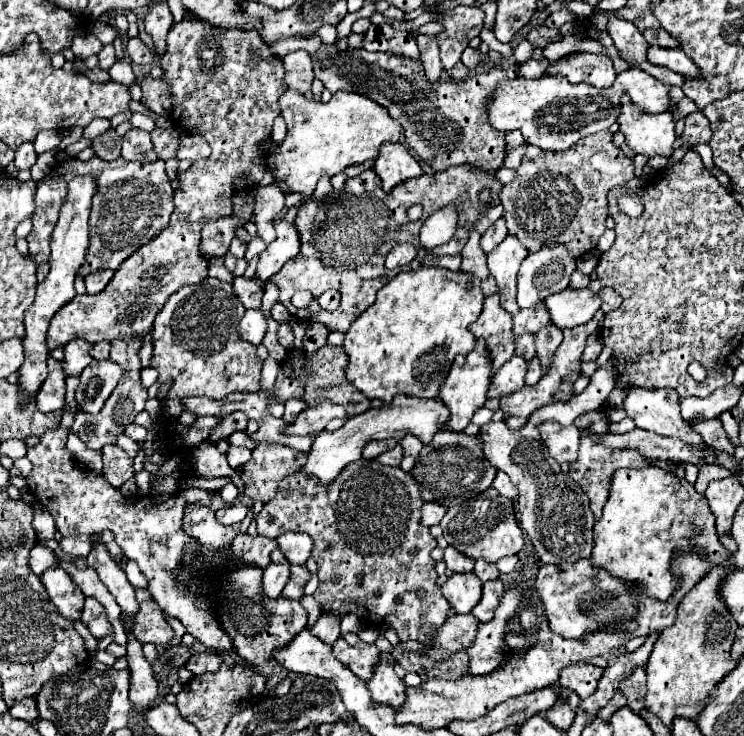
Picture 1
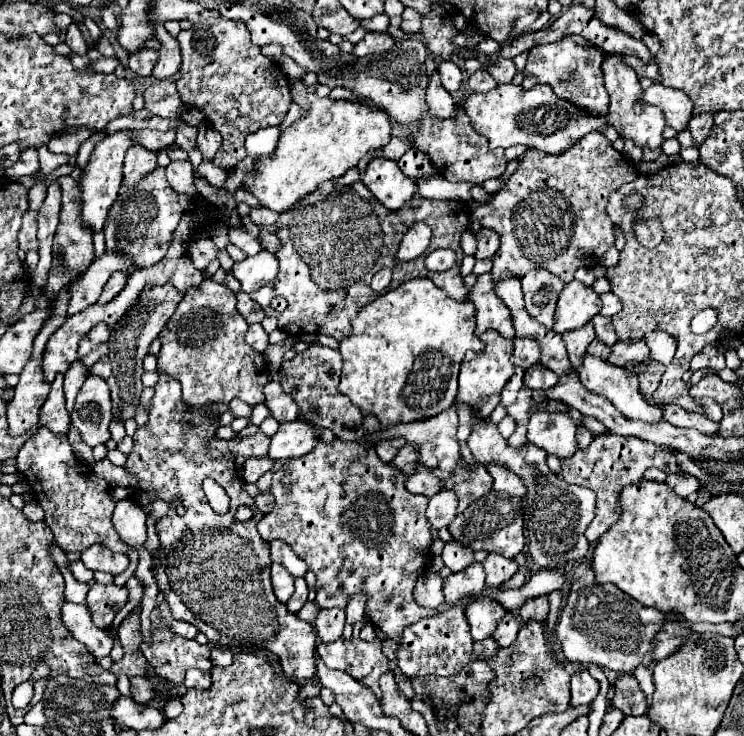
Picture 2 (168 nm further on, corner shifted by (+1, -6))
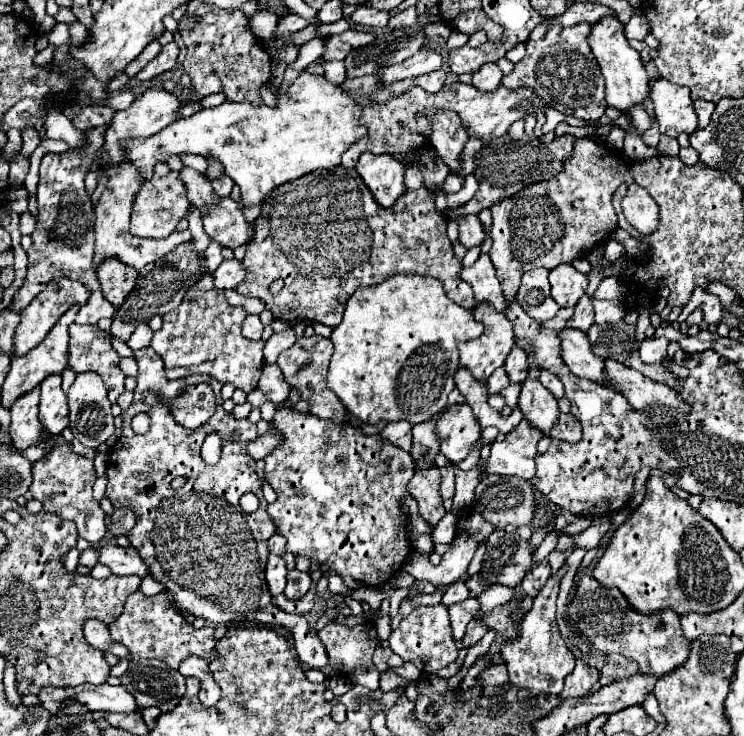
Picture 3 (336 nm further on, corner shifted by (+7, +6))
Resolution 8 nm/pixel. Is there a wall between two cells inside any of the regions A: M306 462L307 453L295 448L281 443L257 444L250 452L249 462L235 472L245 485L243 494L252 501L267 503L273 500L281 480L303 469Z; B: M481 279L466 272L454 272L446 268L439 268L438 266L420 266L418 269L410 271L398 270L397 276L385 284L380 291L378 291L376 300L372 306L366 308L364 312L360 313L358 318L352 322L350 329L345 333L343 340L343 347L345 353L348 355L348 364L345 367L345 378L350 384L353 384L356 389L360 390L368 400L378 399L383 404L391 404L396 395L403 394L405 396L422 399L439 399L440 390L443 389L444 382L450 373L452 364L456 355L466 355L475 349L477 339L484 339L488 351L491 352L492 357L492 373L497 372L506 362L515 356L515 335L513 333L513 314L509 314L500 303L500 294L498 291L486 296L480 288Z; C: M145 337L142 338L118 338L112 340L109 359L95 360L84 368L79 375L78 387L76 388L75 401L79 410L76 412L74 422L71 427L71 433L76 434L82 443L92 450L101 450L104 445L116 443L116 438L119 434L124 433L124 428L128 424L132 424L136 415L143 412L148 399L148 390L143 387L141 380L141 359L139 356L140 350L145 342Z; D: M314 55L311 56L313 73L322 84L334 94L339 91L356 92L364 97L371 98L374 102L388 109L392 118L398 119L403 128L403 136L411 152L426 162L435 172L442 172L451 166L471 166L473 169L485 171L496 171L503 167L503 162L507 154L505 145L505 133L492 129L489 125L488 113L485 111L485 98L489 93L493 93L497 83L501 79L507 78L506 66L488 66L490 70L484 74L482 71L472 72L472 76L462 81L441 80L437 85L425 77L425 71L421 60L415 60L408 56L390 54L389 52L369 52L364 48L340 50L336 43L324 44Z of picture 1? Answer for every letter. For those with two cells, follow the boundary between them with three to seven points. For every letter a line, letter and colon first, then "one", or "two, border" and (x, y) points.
A: one
B: two, border (484, 296), (479, 315), (468, 327), (469, 331), (477, 338)
C: two, border (108, 359), (113, 361), (121, 370), (117, 383), (96, 413), (78, 410)
D: one

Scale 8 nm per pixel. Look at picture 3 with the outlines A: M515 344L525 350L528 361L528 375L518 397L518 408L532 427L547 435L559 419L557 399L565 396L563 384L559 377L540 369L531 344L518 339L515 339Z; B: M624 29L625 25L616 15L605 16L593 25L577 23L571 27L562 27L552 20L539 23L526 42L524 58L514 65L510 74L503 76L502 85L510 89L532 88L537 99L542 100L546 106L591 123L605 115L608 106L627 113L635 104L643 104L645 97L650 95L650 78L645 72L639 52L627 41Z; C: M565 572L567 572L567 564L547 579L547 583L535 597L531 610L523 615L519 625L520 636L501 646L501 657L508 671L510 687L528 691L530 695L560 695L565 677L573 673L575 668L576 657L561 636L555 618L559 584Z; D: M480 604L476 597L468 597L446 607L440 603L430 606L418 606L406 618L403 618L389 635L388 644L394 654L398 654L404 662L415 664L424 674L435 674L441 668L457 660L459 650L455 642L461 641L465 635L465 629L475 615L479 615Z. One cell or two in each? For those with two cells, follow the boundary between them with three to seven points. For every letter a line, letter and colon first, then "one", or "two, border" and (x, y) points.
A: two, border (540, 369), (537, 378), (556, 399)
B: two, border (591, 25), (586, 42), (602, 75), (605, 86), (604, 100), (608, 105)
C: one
D: two, border (448, 607), (451, 635), (456, 641)

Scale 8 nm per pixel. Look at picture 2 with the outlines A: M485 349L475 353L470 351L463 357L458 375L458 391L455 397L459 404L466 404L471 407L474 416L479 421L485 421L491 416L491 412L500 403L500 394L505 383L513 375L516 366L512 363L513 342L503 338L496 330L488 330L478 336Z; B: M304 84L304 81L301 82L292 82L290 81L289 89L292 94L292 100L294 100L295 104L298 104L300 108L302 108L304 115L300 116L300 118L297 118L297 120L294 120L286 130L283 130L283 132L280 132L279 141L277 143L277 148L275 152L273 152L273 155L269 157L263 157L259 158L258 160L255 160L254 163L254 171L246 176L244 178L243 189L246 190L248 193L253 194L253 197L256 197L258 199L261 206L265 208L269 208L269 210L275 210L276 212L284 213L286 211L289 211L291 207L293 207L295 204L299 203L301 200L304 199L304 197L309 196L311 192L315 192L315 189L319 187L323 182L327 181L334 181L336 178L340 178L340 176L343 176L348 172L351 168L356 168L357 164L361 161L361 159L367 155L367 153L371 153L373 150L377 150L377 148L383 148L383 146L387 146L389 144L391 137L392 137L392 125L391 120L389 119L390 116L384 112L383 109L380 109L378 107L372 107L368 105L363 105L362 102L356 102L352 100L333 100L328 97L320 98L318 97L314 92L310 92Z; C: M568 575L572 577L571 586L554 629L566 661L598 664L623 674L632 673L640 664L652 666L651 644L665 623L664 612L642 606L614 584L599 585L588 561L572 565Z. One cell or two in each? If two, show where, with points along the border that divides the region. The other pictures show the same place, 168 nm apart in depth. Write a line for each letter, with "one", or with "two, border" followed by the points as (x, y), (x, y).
A: one
B: one
C: one

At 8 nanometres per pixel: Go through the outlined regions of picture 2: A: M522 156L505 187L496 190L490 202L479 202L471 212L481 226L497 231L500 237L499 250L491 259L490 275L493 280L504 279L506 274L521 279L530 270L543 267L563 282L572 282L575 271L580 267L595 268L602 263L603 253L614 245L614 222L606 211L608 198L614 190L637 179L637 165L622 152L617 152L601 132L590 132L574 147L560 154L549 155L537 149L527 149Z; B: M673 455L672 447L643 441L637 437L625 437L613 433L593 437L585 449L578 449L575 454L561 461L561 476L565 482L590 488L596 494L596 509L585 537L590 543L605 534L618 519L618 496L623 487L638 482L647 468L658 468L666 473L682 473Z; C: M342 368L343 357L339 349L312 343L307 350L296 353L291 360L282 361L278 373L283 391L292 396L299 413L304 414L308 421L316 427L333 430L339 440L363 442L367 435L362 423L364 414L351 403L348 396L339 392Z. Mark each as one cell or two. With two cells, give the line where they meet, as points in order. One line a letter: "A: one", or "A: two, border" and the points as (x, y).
A: one
B: one
C: one

